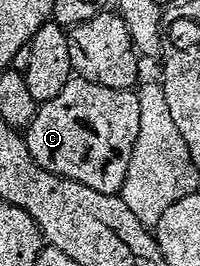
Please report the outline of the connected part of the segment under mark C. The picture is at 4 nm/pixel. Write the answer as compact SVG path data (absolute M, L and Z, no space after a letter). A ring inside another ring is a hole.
M73 75L72 79L54 94L54 98L43 101L37 107L34 118L28 124L23 138L34 162L46 171L52 171L62 178L82 182L82 186L90 186L90 190L98 190L98 194L117 195L126 178L126 170L130 164L130 154L138 136L138 98L136 92L127 88L111 88L98 86L98 82L90 82L86 78Z

